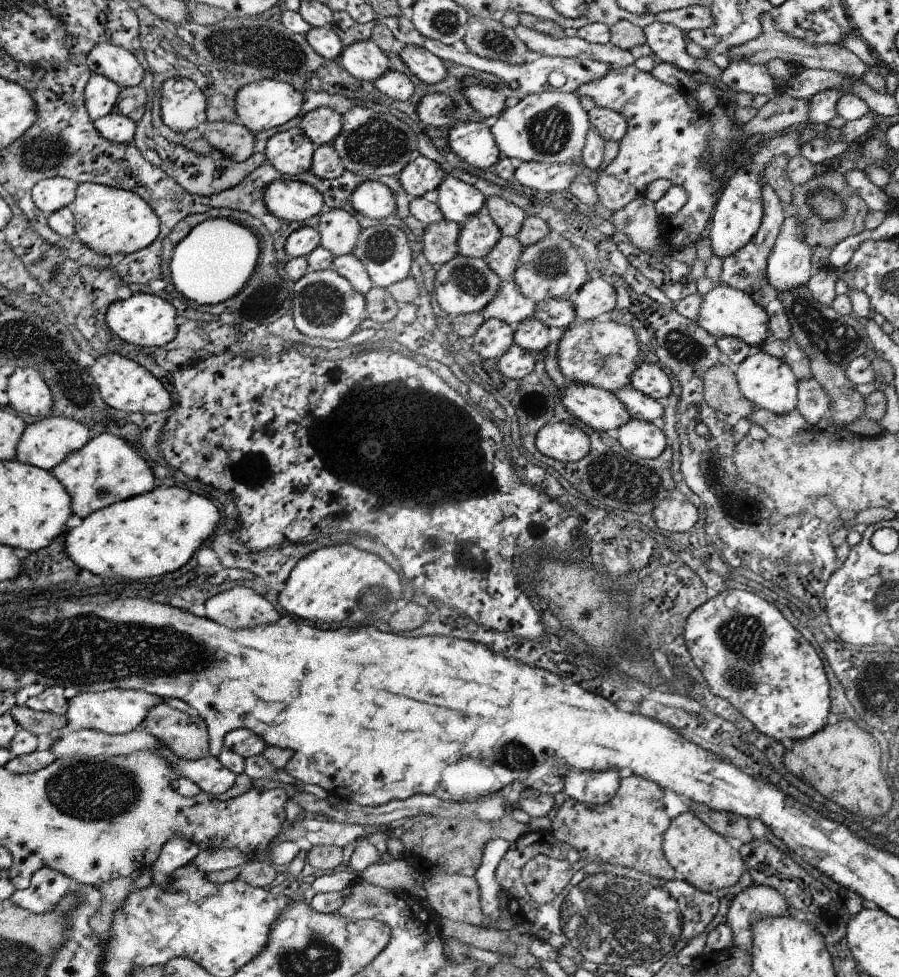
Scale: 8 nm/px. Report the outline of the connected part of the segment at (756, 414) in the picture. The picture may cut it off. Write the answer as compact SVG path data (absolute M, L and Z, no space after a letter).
M755 409L748 419L752 424L762 426L770 437L795 437L800 431L812 428L796 410L787 415L777 415L766 409Z

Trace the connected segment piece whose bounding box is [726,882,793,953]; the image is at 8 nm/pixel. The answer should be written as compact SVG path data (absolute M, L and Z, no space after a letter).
M752 883L743 889L729 907L727 923L734 935L734 947L751 953L753 949L752 923L767 917L793 916L793 909L785 896L771 886Z

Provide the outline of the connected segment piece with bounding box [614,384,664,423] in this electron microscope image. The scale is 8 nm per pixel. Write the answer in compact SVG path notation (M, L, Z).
M632 384L623 386L614 394L626 407L631 418L644 419L653 423L661 423L664 414L664 403L660 400L646 396L643 392L636 390Z

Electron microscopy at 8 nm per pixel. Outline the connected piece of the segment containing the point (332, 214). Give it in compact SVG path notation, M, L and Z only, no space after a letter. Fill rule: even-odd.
M324 209L315 228L320 233L320 245L336 257L354 252L358 246L360 233L363 231L358 220L344 209Z

